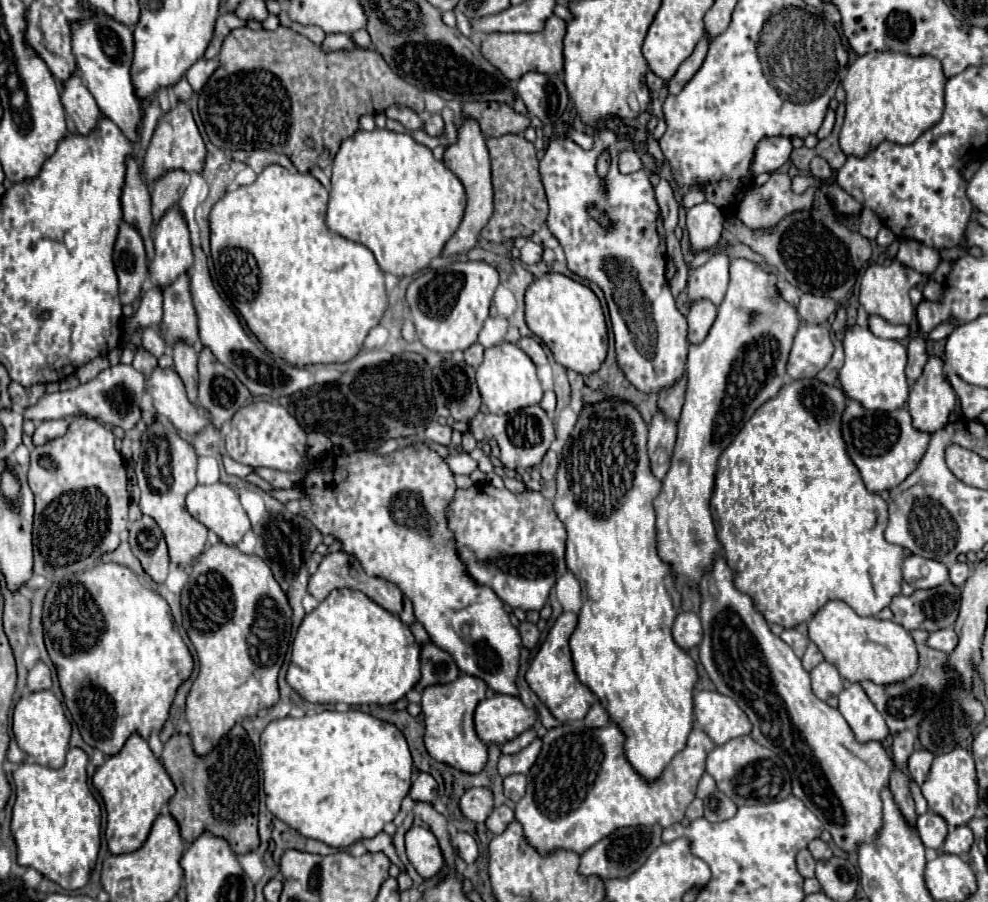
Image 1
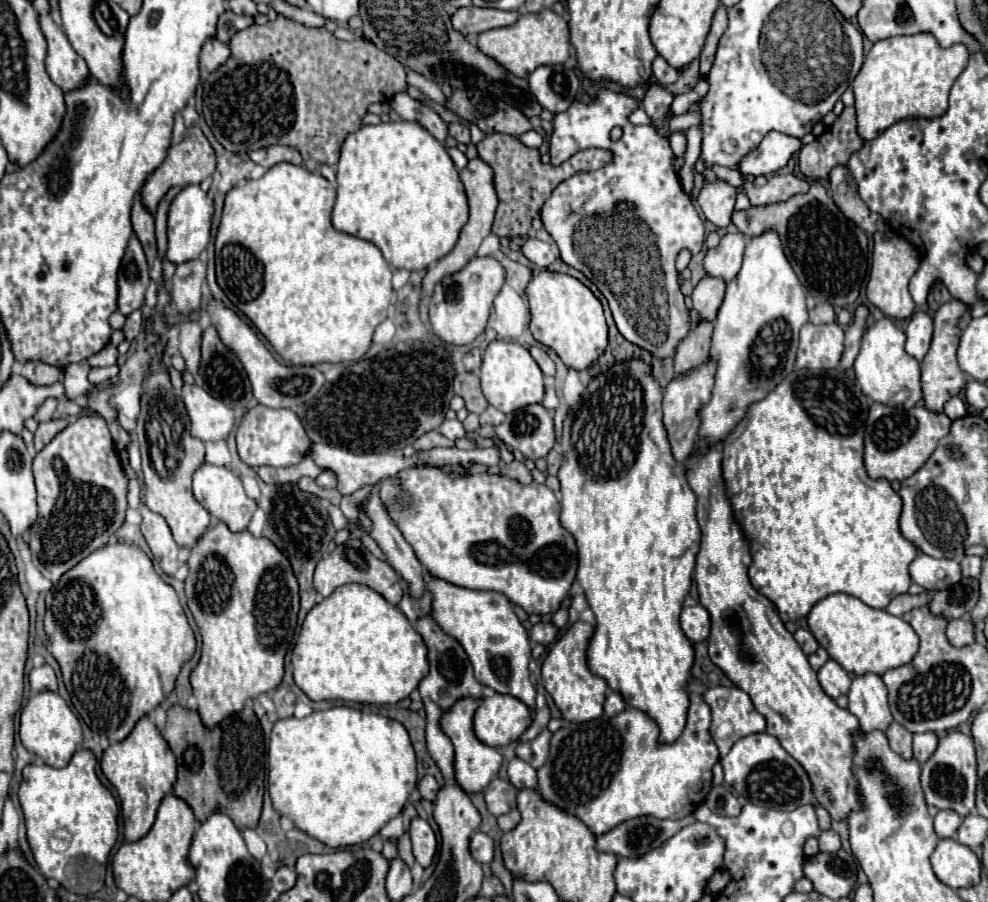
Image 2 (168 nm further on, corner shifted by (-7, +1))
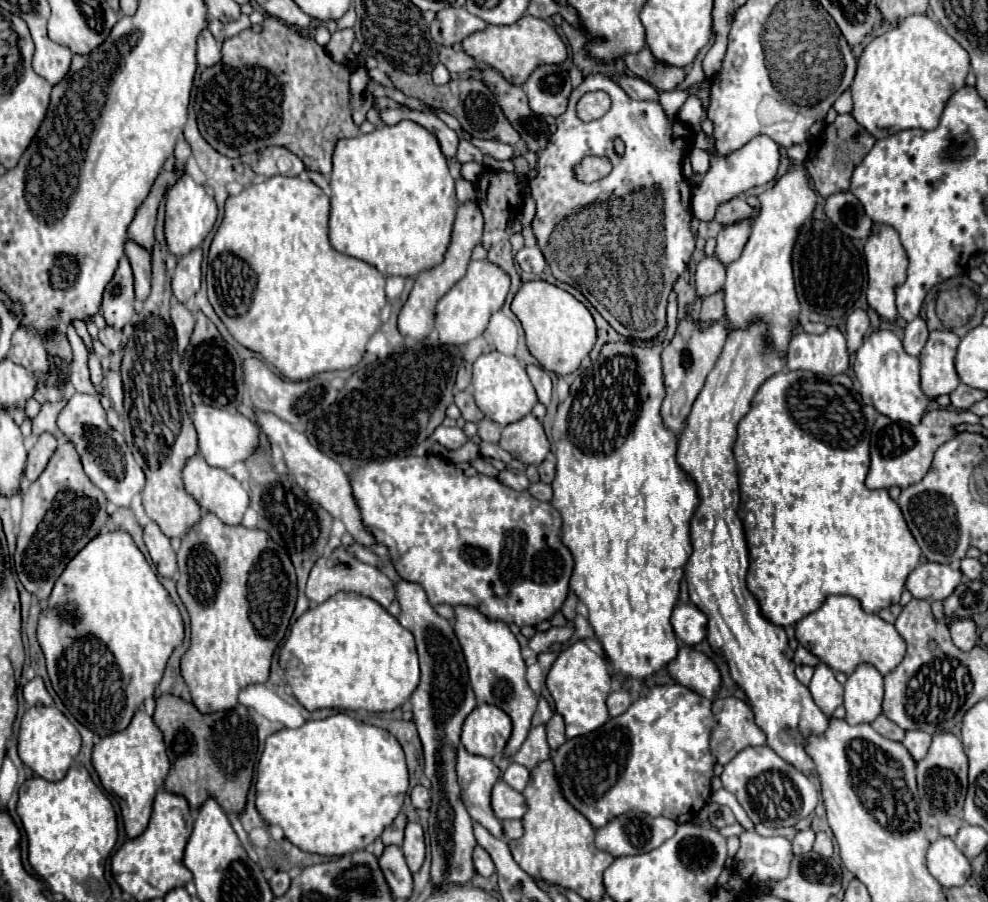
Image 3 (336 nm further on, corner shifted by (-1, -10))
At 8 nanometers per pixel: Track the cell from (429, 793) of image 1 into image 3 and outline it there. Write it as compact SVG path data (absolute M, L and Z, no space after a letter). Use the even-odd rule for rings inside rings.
M415 786L411 790L411 802L415 808L429 808L431 806L431 796L425 786Z

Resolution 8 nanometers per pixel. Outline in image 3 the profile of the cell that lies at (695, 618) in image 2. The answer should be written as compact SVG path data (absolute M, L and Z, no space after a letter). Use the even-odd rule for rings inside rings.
M693 604L675 606L673 616L671 616L671 624L673 624L675 636L685 646L697 646L707 636L707 618Z

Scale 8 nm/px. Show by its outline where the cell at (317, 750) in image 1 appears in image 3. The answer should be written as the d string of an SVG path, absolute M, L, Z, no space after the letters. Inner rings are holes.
M333 714L325 720L305 722L301 728L283 728L271 734L265 742L263 756L257 770L257 810L269 822L283 828L285 838L299 846L303 852L321 856L343 856L355 850L363 850L383 828L389 826L399 814L409 788L409 772L393 734L387 730L353 720L347 714Z

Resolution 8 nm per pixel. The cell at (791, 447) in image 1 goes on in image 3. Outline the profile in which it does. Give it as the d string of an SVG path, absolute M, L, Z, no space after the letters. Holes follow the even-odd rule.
M779 372L763 382L763 386L757 390L751 402L751 410L741 418L737 426L737 440L733 444L733 456L737 462L739 488L741 488L739 518L745 528L749 558L751 558L749 572L747 572L747 588L757 598L761 614L777 626L785 628L785 626L797 624L803 616L819 610L829 594L843 594L843 596L857 598L861 602L861 608L867 614L877 614L879 610L899 602L909 572L919 564L921 550L915 538L911 536L899 506L889 498L887 490L869 490L865 486L865 476L869 470L869 434L875 422L875 416L877 416L875 408L861 402L859 392L855 390L853 380L847 374L819 376L811 372Z

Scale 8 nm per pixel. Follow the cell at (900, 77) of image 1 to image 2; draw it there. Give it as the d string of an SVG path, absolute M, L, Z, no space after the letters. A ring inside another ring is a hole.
M929 33L897 35L873 43L853 81L859 135L863 139L875 139L895 121L909 117L941 117L947 111L949 89L967 67L967 61L969 49L963 43L941 47Z

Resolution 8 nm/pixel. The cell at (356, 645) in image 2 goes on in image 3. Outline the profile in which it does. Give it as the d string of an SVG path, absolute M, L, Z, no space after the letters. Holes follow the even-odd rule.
M339 592L297 618L279 664L293 696L309 712L319 708L389 712L403 706L419 684L413 634L375 600L351 592Z

